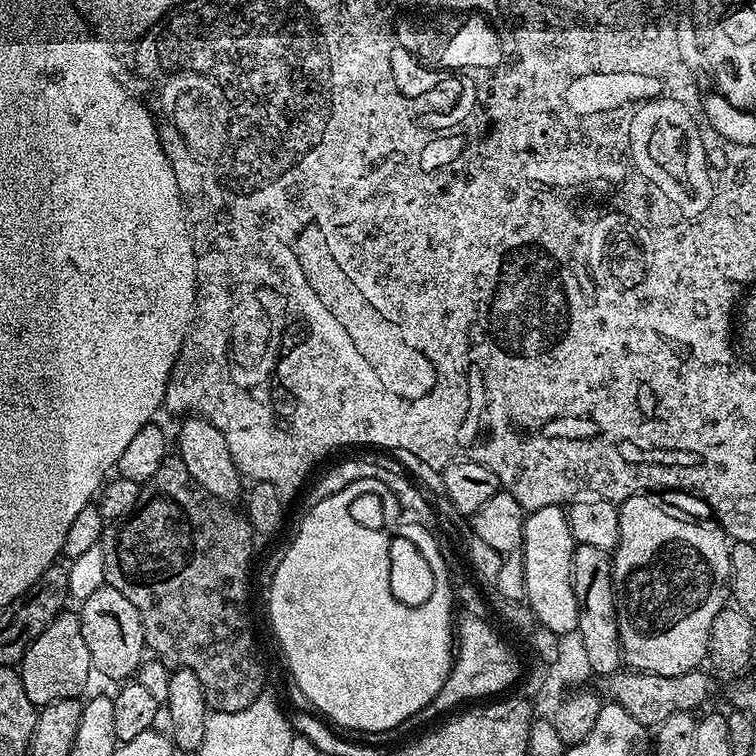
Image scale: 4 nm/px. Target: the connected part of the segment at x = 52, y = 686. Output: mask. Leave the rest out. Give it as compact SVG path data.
M65 610L60 612L34 638L34 642L26 650L23 660L18 665L20 681L26 690L26 696L32 704L43 706L55 700L66 700L75 697L76 692L84 688L88 675L93 675L90 650L86 646L86 638L82 636L82 622L75 611Z

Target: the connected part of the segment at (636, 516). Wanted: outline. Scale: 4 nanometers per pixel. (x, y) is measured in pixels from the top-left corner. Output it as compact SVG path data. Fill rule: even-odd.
M648 494L625 497L619 505L620 537L612 557L612 586L616 590L616 621L620 654L629 669L659 676L697 671L708 655L710 626L730 600L730 537L719 524L699 524L667 512Z

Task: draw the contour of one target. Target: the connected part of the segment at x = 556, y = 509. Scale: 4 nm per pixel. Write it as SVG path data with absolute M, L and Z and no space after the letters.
M561 505L542 506L524 517L524 575L522 596L537 616L538 622L559 638L566 638L578 629L580 603L574 594L572 563L576 539L572 536L568 513Z

